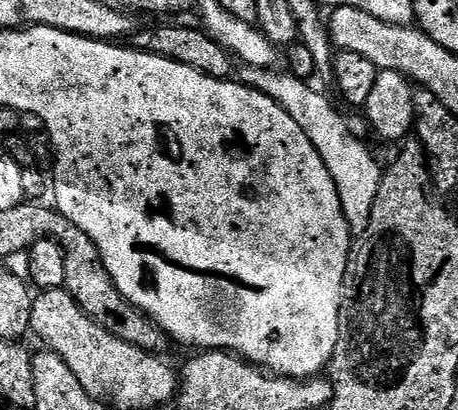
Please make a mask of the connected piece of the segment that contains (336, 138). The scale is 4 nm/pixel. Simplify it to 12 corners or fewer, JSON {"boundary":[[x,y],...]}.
{"boundary":[[244,62],[238,82],[281,105],[337,185],[365,233],[381,166],[321,92]]}

